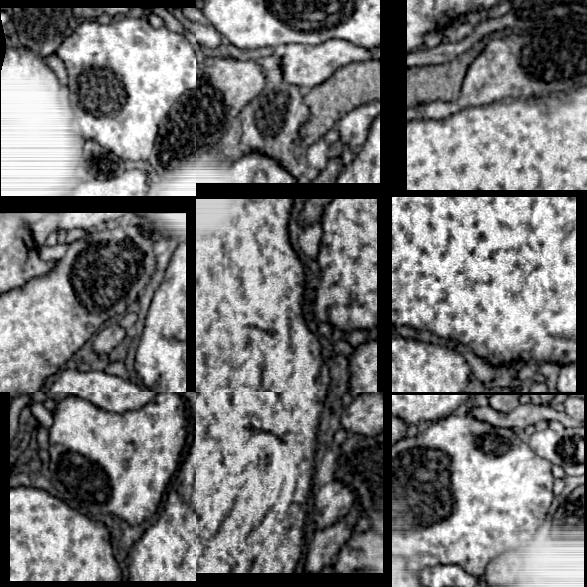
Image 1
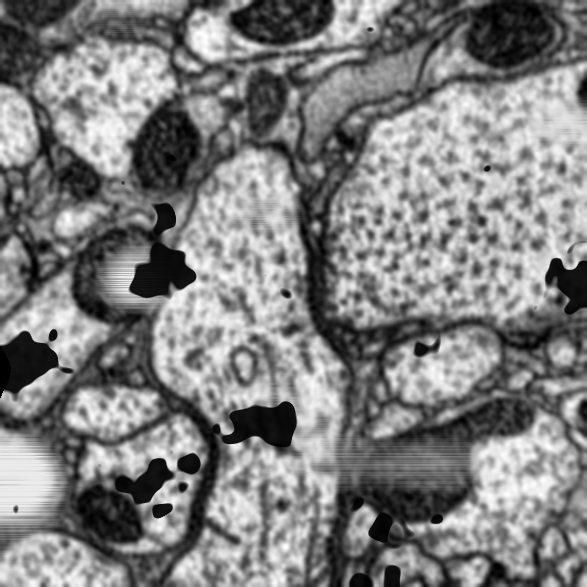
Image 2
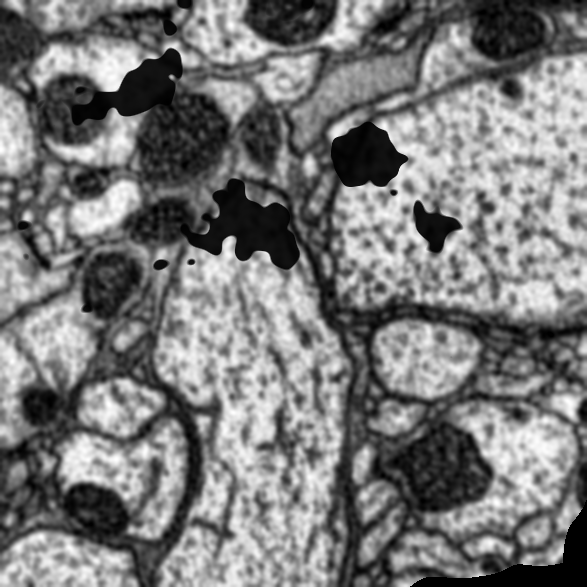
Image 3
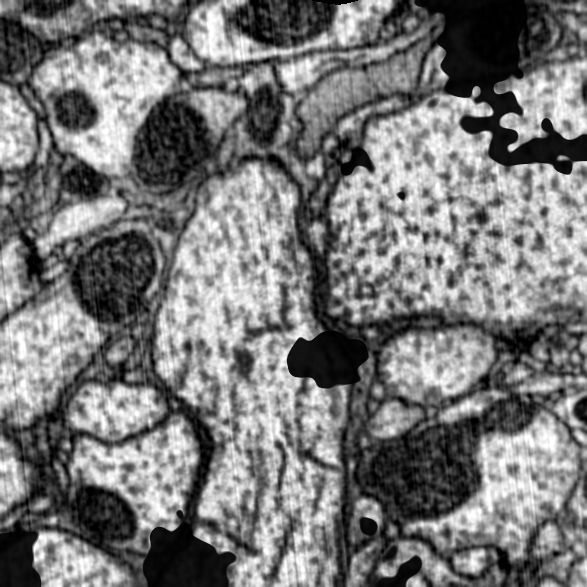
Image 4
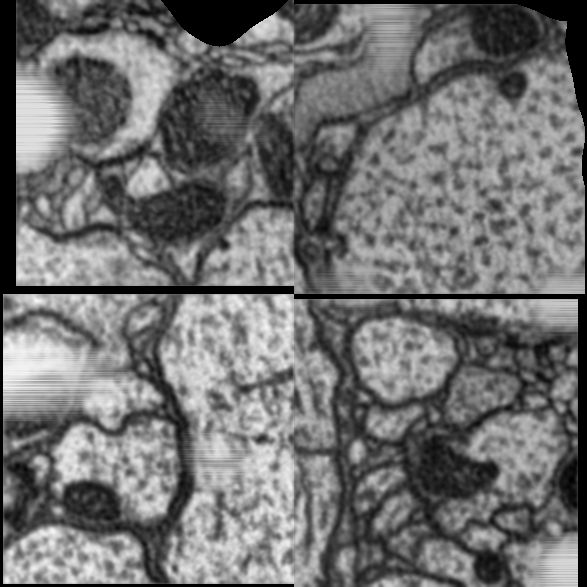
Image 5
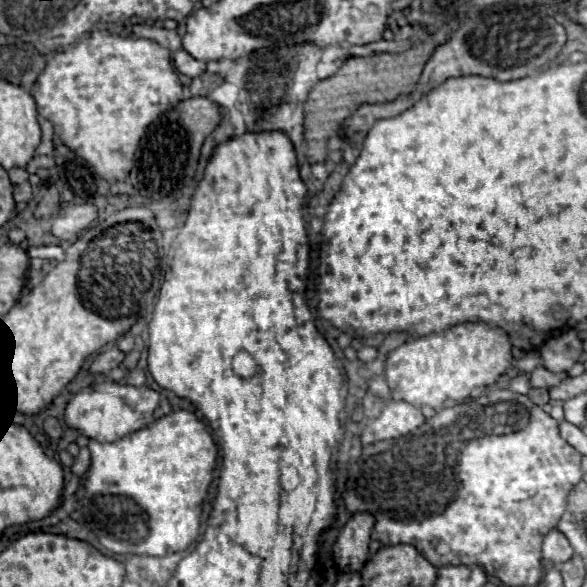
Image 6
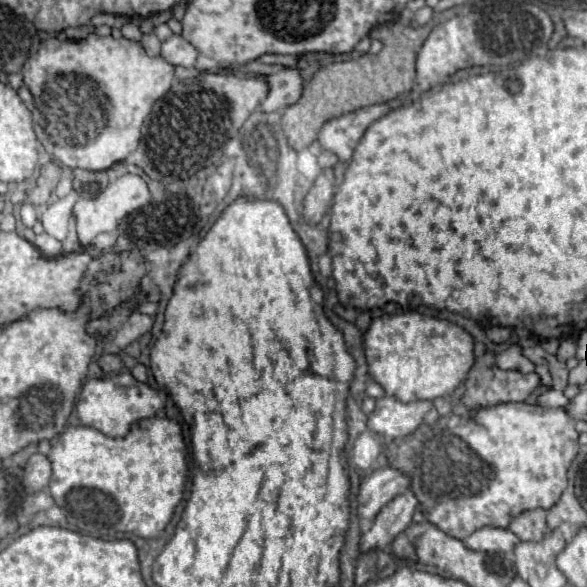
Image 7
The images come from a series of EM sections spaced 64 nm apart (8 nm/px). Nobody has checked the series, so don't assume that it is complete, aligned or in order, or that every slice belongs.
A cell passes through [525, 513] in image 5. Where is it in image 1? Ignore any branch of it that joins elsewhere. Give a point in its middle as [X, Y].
[504, 572]

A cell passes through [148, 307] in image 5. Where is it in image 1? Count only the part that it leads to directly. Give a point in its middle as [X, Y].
[109, 339]

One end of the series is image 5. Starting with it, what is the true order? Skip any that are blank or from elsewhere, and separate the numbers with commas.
5, 7, 3, 1, 4, 2, 6

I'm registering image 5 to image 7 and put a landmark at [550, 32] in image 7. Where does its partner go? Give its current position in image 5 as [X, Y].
[548, 35]

